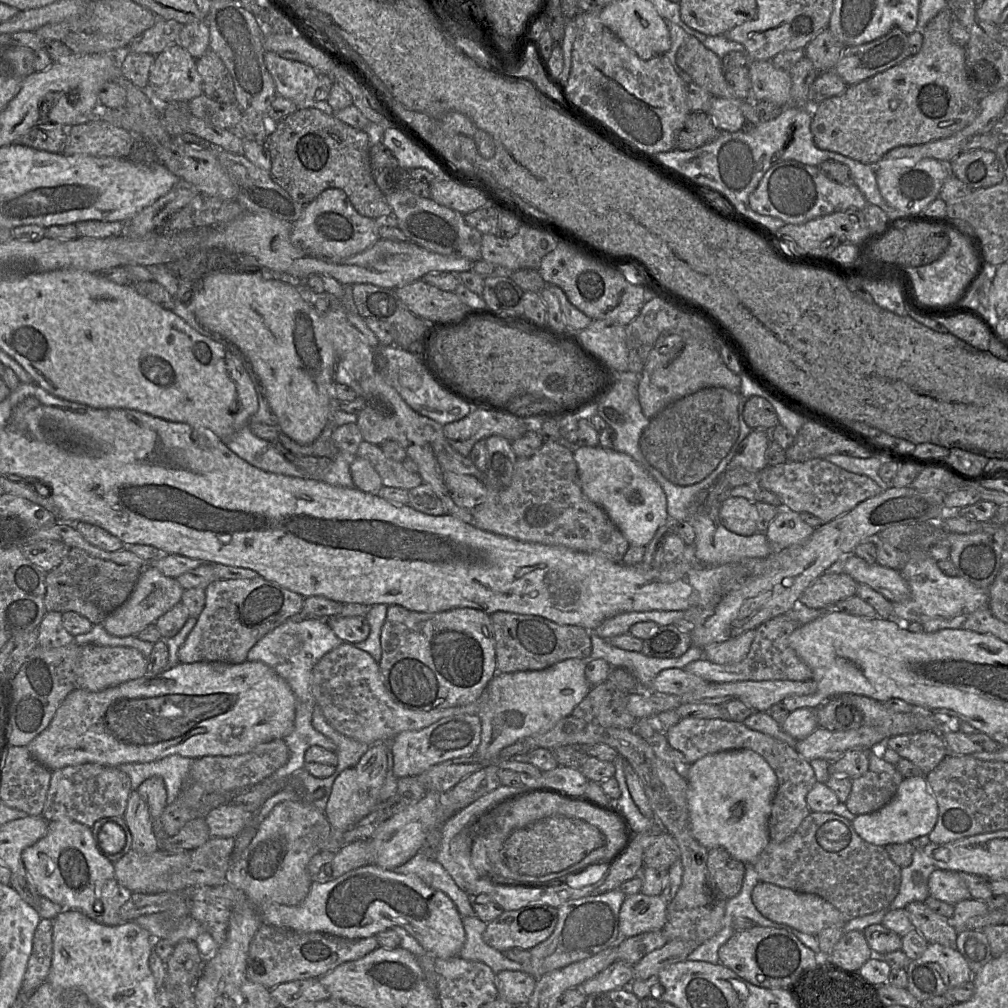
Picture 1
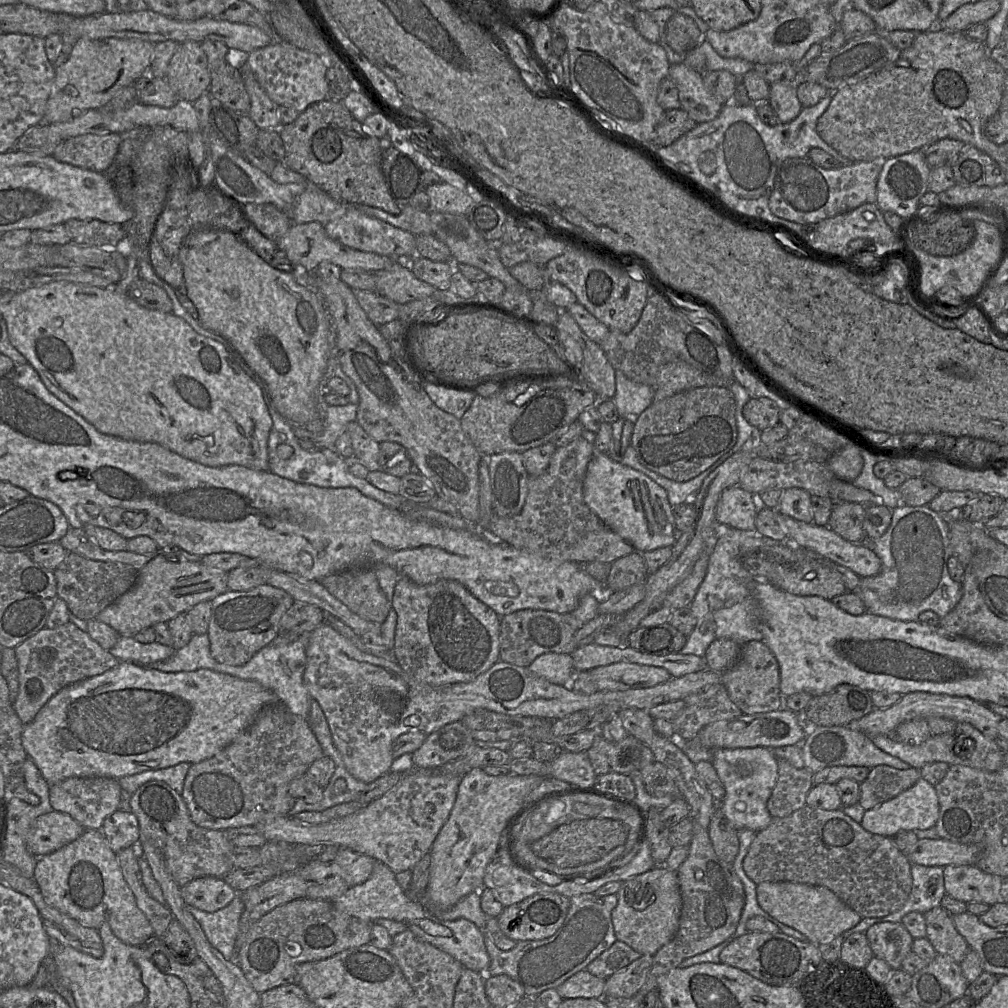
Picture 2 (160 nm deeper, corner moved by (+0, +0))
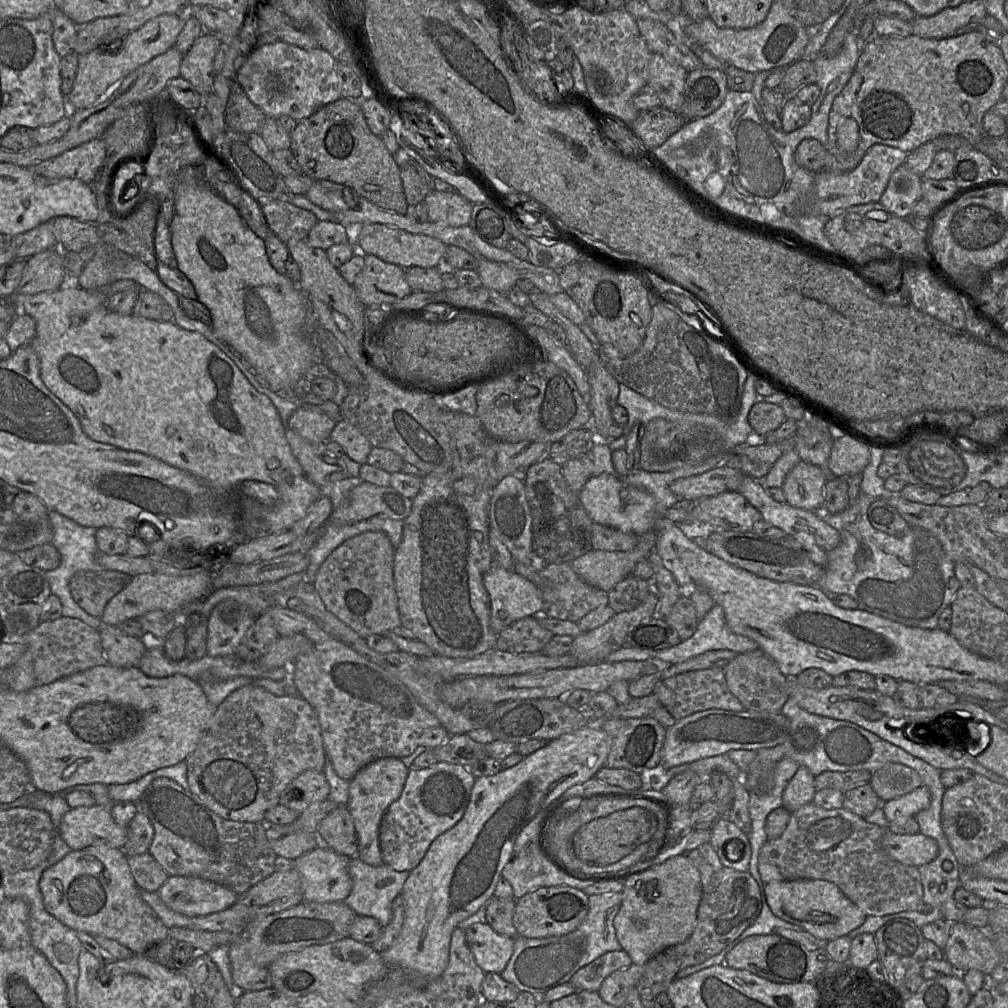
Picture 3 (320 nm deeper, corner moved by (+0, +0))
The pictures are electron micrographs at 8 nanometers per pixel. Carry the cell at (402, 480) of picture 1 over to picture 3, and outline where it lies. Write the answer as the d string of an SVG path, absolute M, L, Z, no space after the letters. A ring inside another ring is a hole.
M343 419L338 420L329 440L340 444L355 462L360 465L367 463L372 445L366 436L353 424Z

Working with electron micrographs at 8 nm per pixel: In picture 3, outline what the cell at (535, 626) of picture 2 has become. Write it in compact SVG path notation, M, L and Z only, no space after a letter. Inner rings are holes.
M526 617L501 630L495 646L512 653L541 652L553 635L540 625L536 617Z

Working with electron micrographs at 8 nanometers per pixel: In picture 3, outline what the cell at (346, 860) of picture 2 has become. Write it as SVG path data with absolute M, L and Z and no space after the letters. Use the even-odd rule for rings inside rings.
M321 844L296 858L292 865L301 875L304 901L337 902L344 901L352 890L353 882L348 866L350 858L342 856L329 847Z

